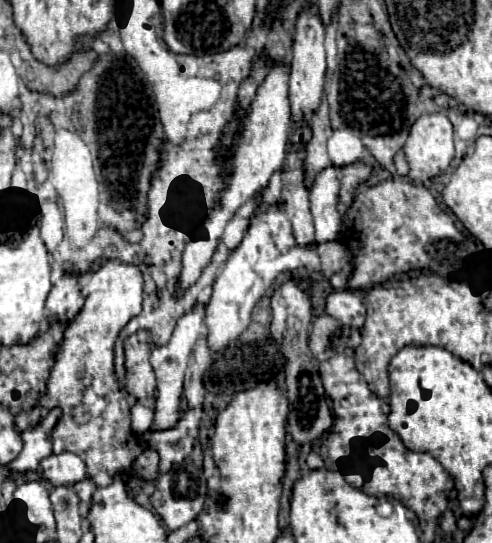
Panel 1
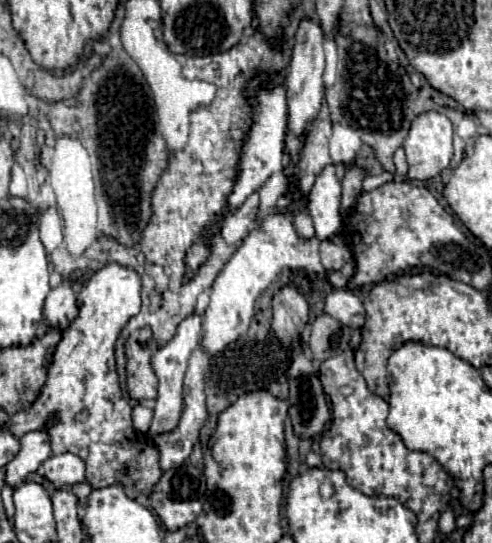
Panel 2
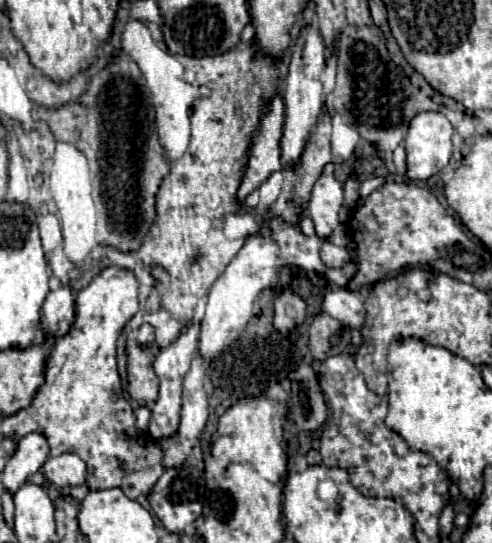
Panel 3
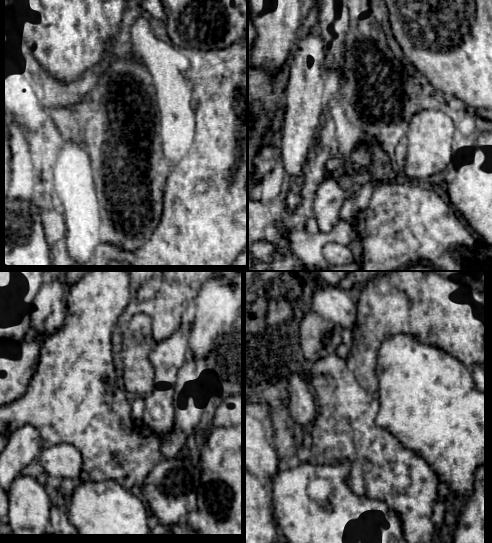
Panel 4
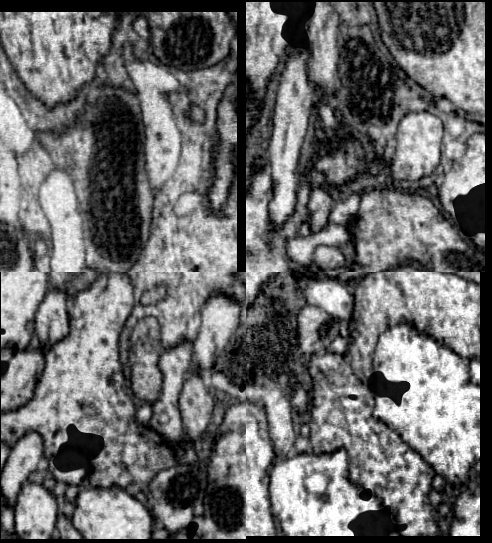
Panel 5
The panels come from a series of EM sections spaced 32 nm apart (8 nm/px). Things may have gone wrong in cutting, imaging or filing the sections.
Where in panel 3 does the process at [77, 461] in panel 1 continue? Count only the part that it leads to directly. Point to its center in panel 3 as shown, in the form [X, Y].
[64, 471]

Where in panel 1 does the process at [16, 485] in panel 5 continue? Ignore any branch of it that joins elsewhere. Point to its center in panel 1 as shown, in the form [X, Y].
[38, 441]

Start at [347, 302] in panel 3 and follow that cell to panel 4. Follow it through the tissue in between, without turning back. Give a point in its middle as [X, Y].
[332, 303]

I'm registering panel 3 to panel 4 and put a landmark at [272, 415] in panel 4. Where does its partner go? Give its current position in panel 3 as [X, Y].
[281, 415]

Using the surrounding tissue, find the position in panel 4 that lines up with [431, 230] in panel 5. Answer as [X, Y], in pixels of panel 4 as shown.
[441, 226]

